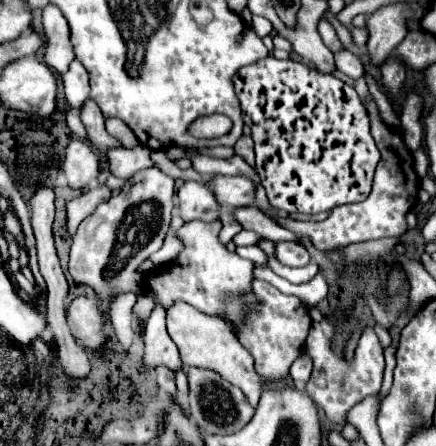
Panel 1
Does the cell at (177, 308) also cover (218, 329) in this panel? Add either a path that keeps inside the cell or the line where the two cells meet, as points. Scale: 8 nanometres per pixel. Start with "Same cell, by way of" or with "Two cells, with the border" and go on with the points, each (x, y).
Same cell, by way of (195, 323)

